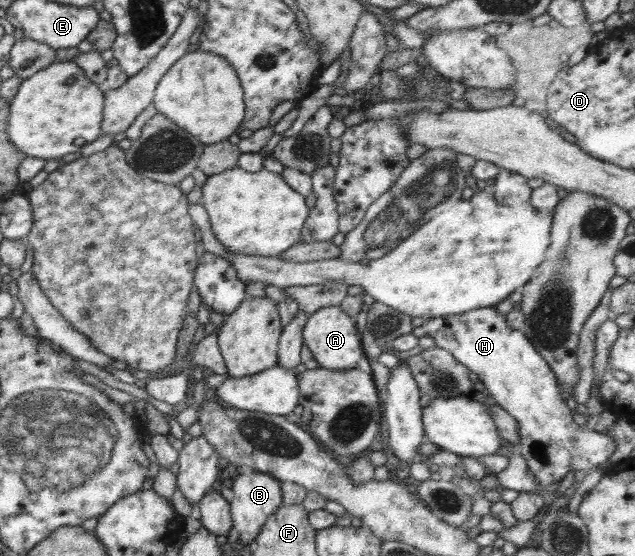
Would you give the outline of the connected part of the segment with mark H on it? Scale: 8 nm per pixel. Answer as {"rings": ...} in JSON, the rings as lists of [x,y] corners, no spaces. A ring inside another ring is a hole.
{"rings":[[[496,305],[473,309],[463,314],[427,319],[422,326],[413,328],[413,333],[418,338],[426,335],[434,339],[436,347],[446,350],[460,365],[466,366],[470,373],[476,374],[494,402],[515,418],[517,434],[521,436],[518,452],[525,459],[539,486],[554,488],[570,473],[574,474],[576,470],[588,471],[612,457],[617,448],[612,436],[603,435],[586,426],[581,427],[574,422],[572,411],[560,396],[560,387],[554,372],[522,330],[508,327],[506,316],[498,312]]]}

